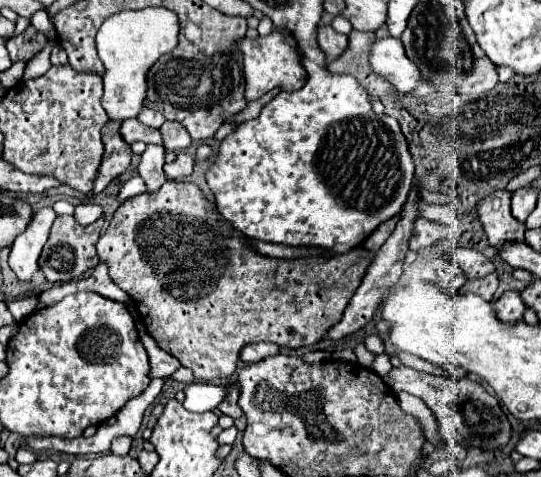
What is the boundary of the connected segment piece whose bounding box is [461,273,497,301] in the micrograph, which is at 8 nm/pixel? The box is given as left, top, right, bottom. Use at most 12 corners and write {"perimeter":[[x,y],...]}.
{"perimeter":[[497,275],[467,281],[461,289],[465,293],[477,293],[485,301],[493,301],[497,289]]}

